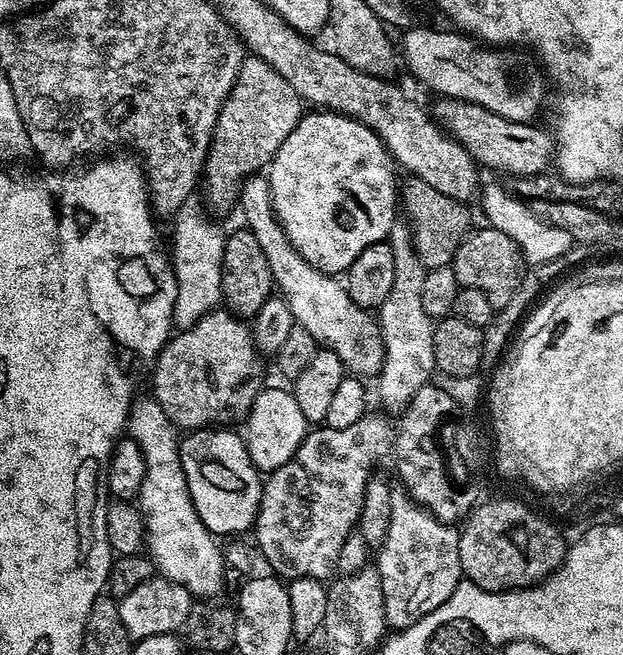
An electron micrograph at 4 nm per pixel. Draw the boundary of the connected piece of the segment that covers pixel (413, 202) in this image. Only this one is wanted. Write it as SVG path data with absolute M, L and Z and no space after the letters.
M405 175L399 185L398 200L402 205L403 219L412 231L412 245L425 269L449 267L458 246L470 231L468 212L464 209L467 207L459 200L446 198L446 194L422 182L422 178L410 175Z

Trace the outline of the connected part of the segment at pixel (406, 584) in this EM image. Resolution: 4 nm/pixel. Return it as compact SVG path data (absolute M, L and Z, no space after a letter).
M393 491L390 530L386 530L386 538L378 545L380 557L374 560L382 582L386 610L384 622L389 629L403 630L414 626L414 622L438 610L438 606L442 606L446 598L454 594L462 579L459 541L460 533L453 525L434 518L407 492Z

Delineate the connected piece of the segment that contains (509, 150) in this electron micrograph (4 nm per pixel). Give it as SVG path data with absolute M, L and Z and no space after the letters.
M440 98L435 101L436 105L431 105L430 115L452 139L459 142L467 152L476 161L477 165L488 168L493 168L496 172L505 172L505 177L511 178L514 176L539 176L549 171L550 165L554 160L554 140L547 131L544 132L537 126L532 124L522 124L502 118L498 114L494 114L478 106L471 104L465 100L449 100Z

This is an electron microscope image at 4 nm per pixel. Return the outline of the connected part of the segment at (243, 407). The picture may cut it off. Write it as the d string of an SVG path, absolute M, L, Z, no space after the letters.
M213 310L193 328L177 331L165 344L154 361L151 395L162 406L168 423L177 429L232 426L235 420L248 419L252 403L265 387L260 361L251 327L227 310Z

